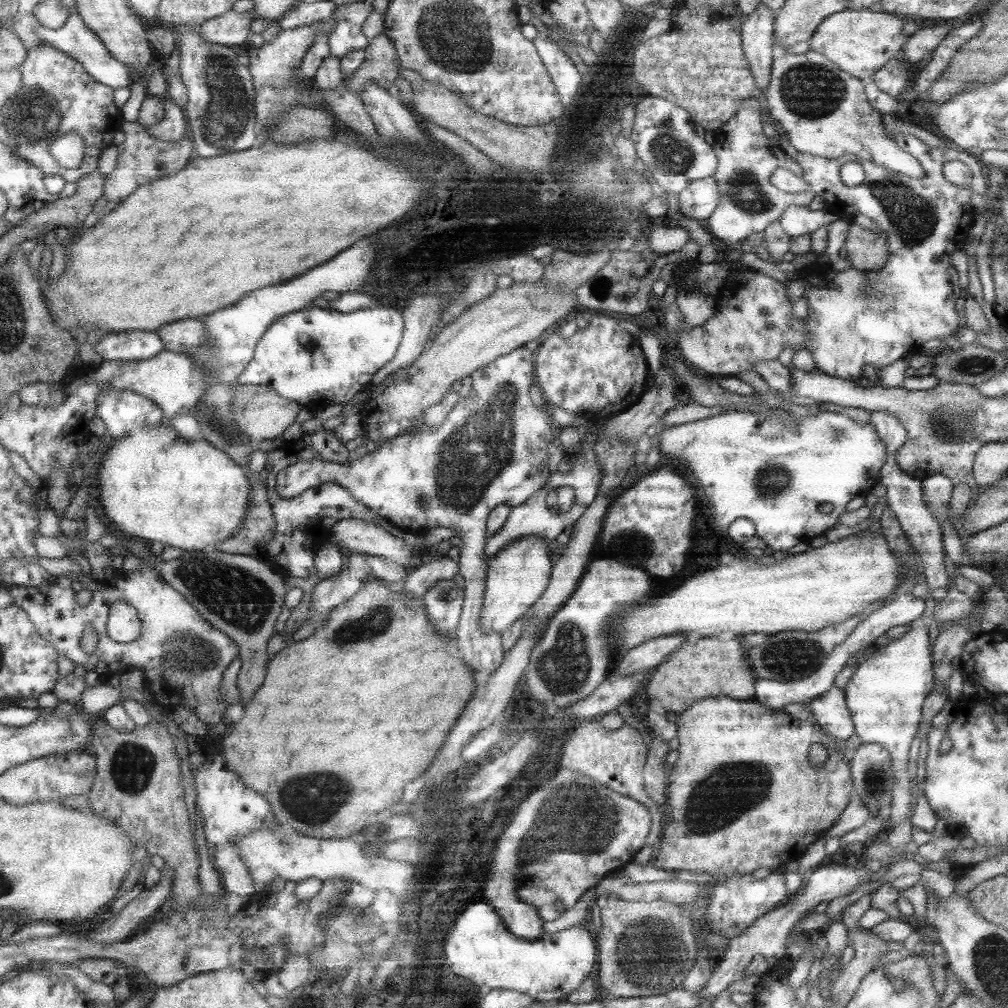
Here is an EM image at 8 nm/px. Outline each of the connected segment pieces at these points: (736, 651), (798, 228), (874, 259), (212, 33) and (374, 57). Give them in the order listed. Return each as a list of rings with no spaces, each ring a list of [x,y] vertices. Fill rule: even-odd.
[[[693,637],[686,640],[668,662],[656,667],[648,680],[648,699],[658,700],[666,712],[684,713],[702,699],[726,696],[741,701],[753,700],[757,678],[750,672],[746,656],[747,644],[741,637],[722,642],[718,637]],[[694,642],[694,644],[692,644]]]
[[[788,206],[777,222],[781,225],[782,231],[790,237],[811,234],[820,227],[835,222],[838,216],[826,208],[823,210],[809,210],[804,206]]]
[[[852,222],[844,248],[851,268],[862,272],[880,271],[888,263],[888,246],[884,236],[862,229]]]
[[[254,11],[236,12],[222,15],[208,20],[200,26],[204,40],[214,42],[214,44],[224,44],[224,46],[240,46],[240,44],[250,43],[252,34],[252,24],[256,20]]]
[[[384,32],[380,37],[372,39],[367,48],[368,56],[366,62],[354,73],[354,76],[347,81],[350,92],[362,96],[367,89],[368,82],[374,82],[382,88],[390,88],[396,85],[400,73],[403,74],[403,67],[395,42]]]

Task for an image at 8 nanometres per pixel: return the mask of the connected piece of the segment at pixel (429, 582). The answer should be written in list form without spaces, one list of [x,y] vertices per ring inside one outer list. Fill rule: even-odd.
[[[450,557],[425,565],[422,564],[413,568],[410,576],[405,581],[402,591],[412,598],[425,598],[428,590],[434,588],[440,582],[456,578],[456,574],[460,571],[460,562],[455,562]]]

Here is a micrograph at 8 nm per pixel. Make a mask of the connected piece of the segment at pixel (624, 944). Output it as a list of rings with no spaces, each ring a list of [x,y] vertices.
[[[602,894],[594,901],[600,907],[602,920],[602,926],[597,934],[598,957],[595,975],[598,976],[598,984],[606,990],[605,996],[609,998],[636,998],[680,989],[682,981],[693,968],[697,955],[698,944],[692,933],[692,930],[697,926],[690,918],[691,906],[681,907],[666,901],[625,901],[614,894]]]

